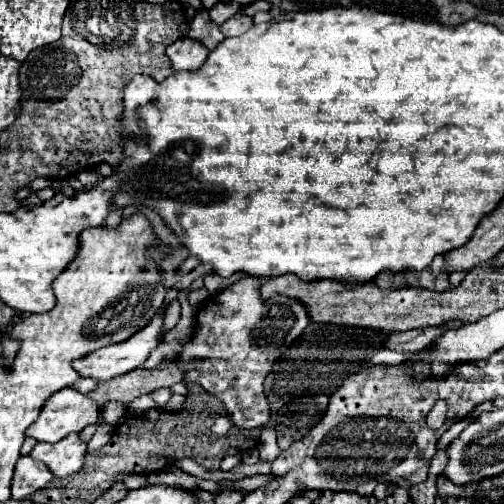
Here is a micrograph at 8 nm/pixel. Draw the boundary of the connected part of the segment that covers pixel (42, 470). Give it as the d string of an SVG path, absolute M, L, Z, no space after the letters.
M24 456L18 460L12 480L12 498L14 500L26 500L36 490L44 488L52 480L52 472L42 462L32 460L30 456Z

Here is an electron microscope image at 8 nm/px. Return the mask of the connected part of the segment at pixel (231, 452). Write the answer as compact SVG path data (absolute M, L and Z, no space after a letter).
M230 448L221 461L220 469L222 471L230 471L241 462L241 455L239 450Z

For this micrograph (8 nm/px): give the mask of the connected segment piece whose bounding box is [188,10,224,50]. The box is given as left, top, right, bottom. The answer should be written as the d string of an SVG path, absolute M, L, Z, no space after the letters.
M202 10L202 12L198 12L198 14L194 16L194 20L190 22L190 32L188 32L188 36L204 42L208 50L214 50L214 48L224 40L224 36L220 34L218 26L210 22L206 10Z

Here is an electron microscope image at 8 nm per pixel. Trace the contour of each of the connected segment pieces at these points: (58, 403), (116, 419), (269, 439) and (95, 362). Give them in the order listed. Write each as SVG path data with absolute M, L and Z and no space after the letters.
M72 388L58 390L44 402L38 420L28 426L26 436L32 436L38 442L58 442L68 434L94 424L96 418L98 408L88 396Z
M116 402L108 404L106 410L102 410L102 420L108 422L108 424L112 424L112 426L120 424L124 420L124 416L126 416L126 408L124 406L118 406Z
M264 428L260 434L260 460L272 462L280 454L280 448L276 444L276 430L274 428Z
M158 310L158 314L150 320L150 324L142 328L136 336L128 338L126 342L94 350L92 354L86 354L86 358L72 362L72 366L76 366L80 376L94 378L98 382L106 382L114 376L136 370L144 364L150 350L154 350L160 344L162 322L164 310Z

